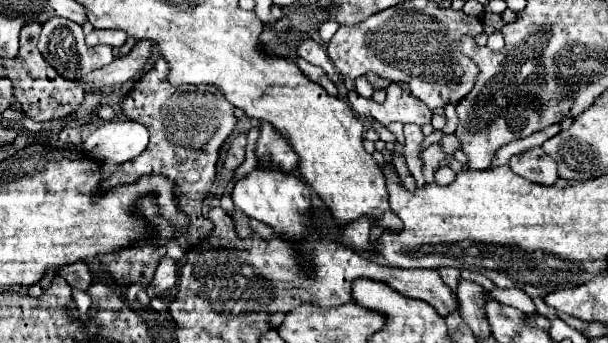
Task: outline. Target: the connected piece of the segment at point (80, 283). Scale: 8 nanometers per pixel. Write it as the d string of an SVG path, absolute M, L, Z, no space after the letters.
M77 261L73 265L61 267L59 275L65 277L65 281L73 287L73 289L81 289L87 291L91 285L91 273L89 273L89 265L85 261Z

